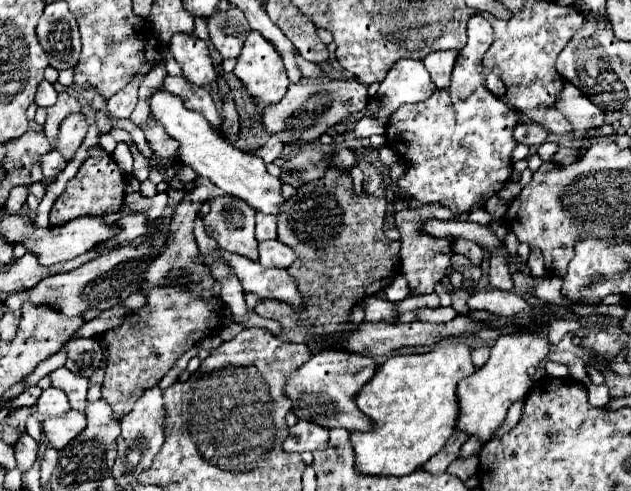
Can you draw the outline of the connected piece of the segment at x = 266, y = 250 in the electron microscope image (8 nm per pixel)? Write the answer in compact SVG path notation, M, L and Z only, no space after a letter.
M280 240L260 242L258 248L260 248L260 264L262 266L282 266L282 268L288 268L296 260L296 254L292 252L292 248L288 248Z

